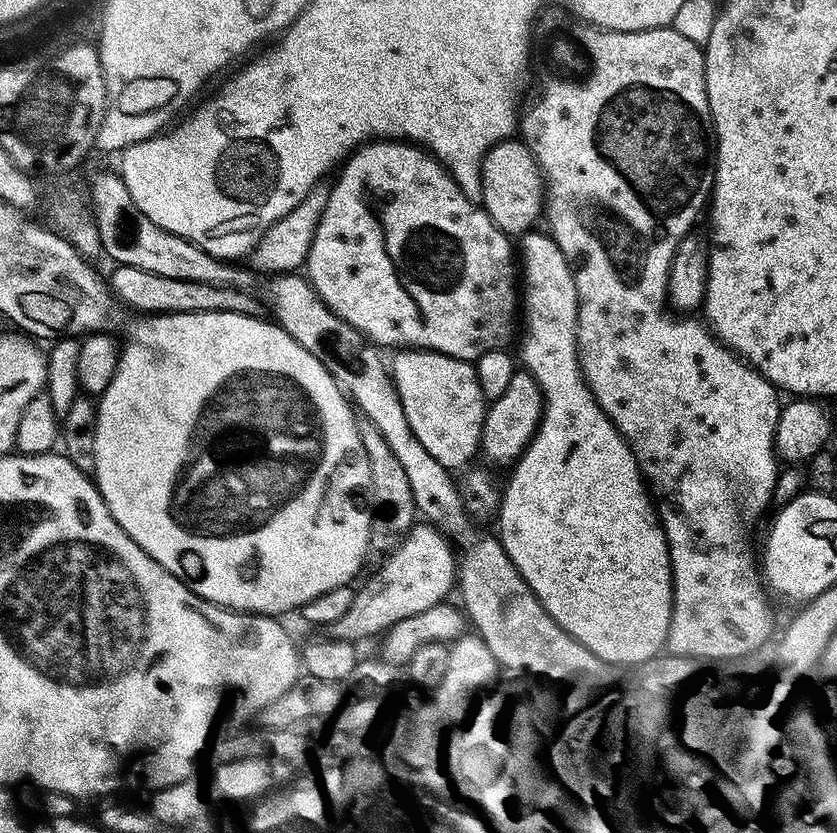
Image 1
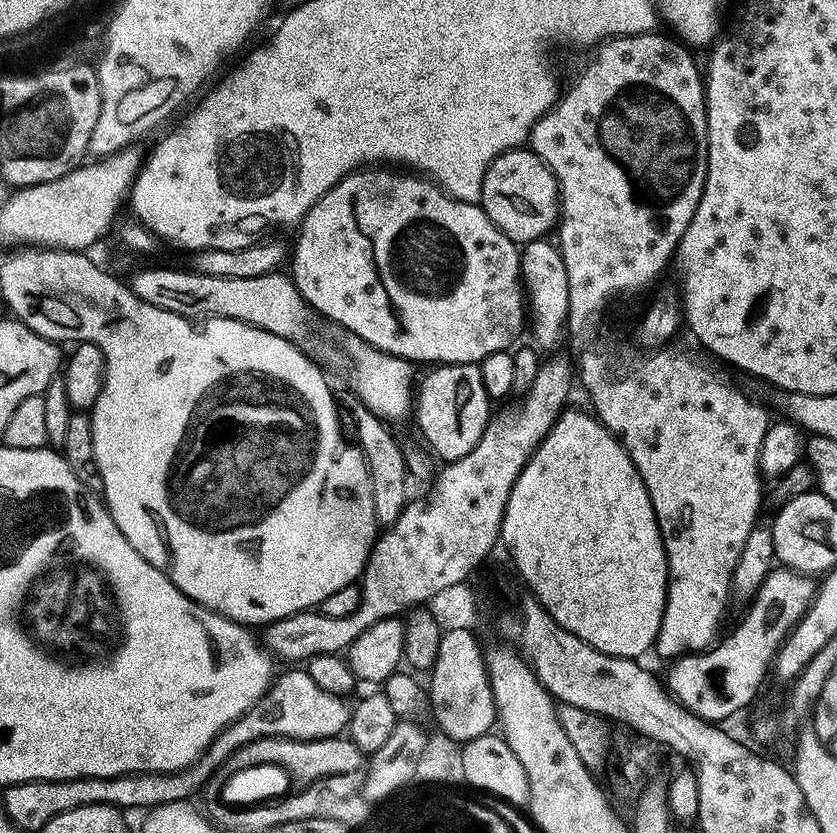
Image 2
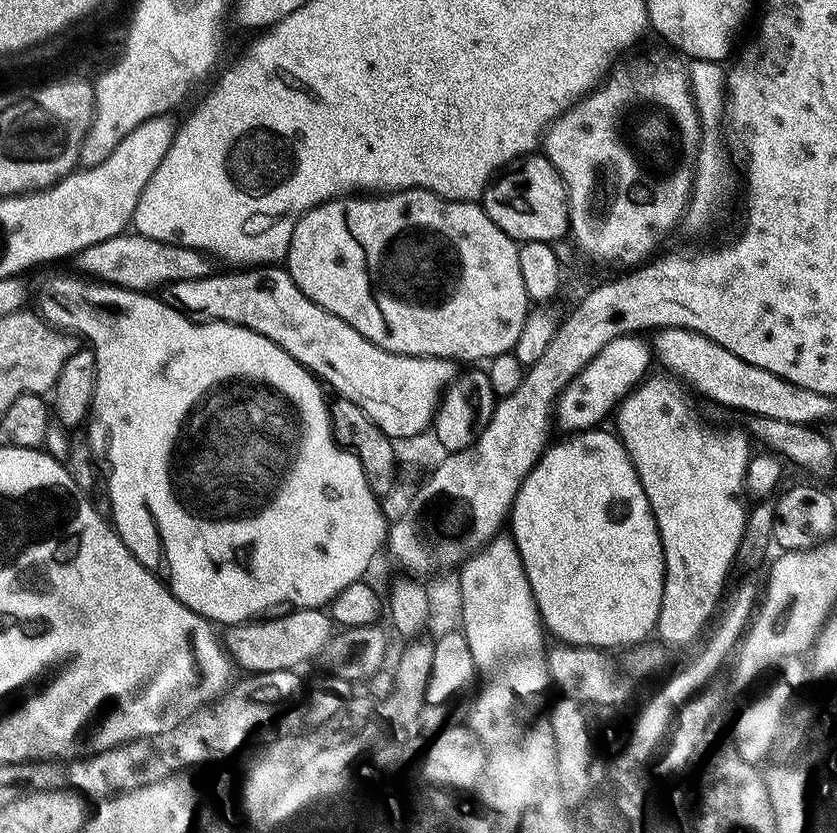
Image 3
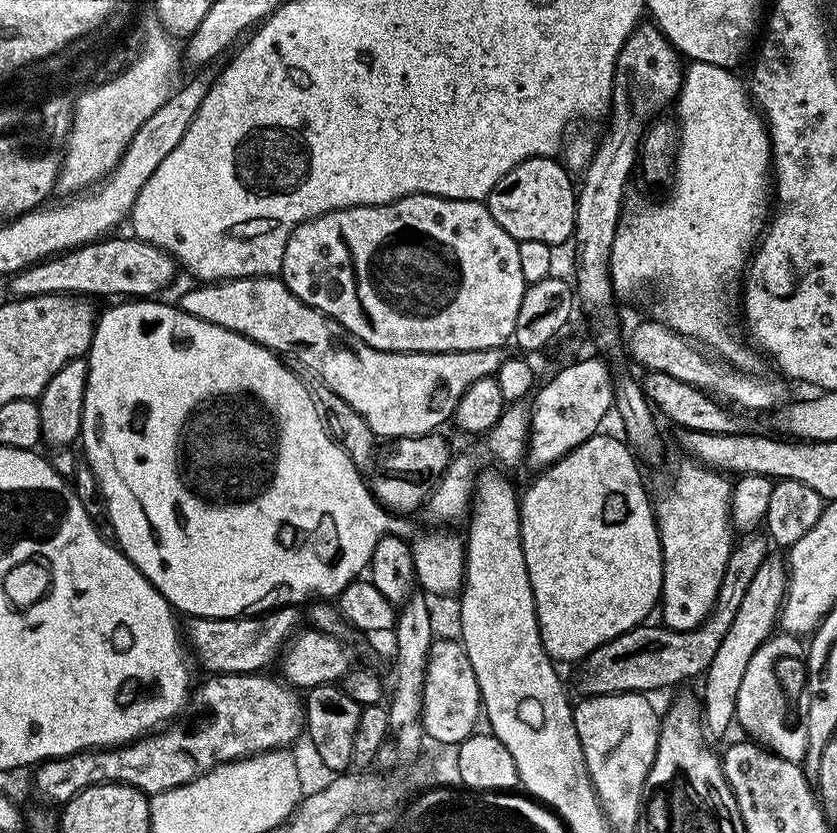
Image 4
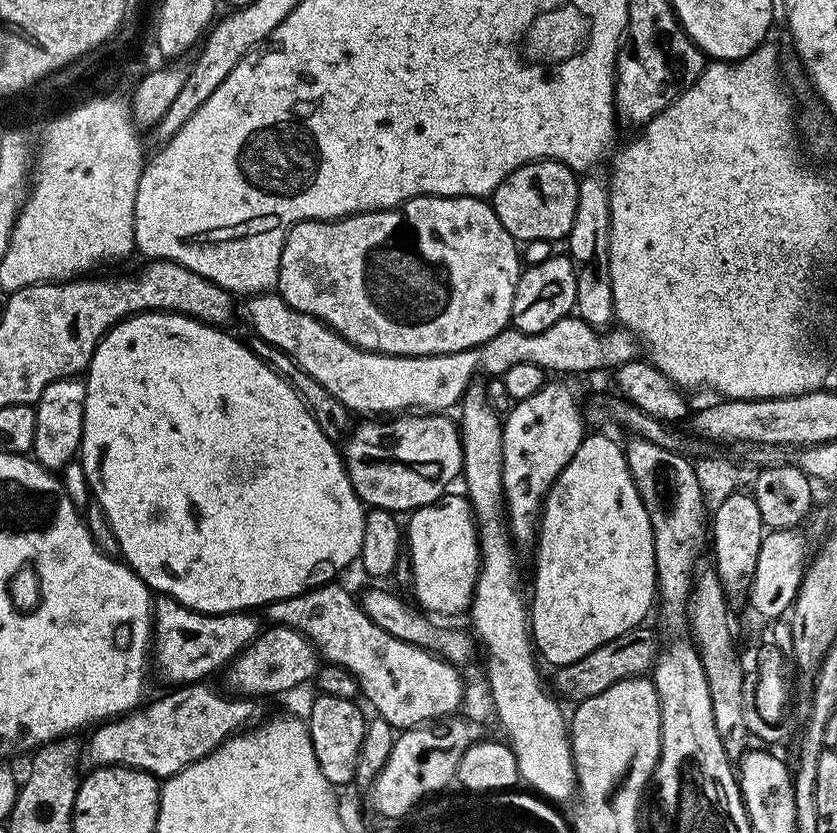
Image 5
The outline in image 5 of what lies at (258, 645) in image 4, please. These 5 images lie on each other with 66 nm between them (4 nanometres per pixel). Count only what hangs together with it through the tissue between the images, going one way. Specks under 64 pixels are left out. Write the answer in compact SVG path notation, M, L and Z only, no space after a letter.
M157 595L154 600L154 656L164 667L164 676L172 686L187 686L203 681L211 672L225 669L247 644L251 644L262 631L262 624L255 620L251 611L243 612L196 612L179 604L172 596Z

